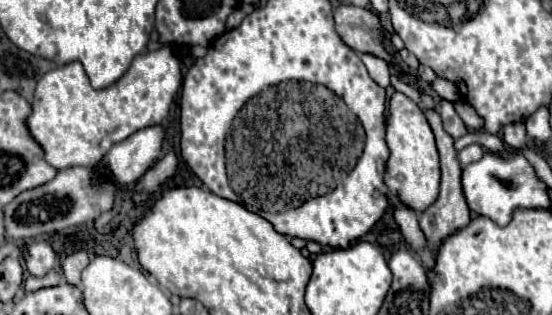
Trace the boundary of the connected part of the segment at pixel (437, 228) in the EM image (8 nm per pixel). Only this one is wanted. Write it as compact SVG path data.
M427 111L425 117L431 123L431 129L433 129L435 139L437 139L437 149L439 149L439 155L441 155L441 191L439 191L437 201L421 215L419 225L421 225L423 233L425 233L425 237L427 237L427 241L433 247L439 247L443 243L443 239L447 239L455 231L463 229L471 221L471 215L469 215L469 207L467 207L467 201L465 201L463 189L461 189L461 165L457 161L457 151L453 149L453 137L449 137L443 131L441 117L439 117L437 111Z

